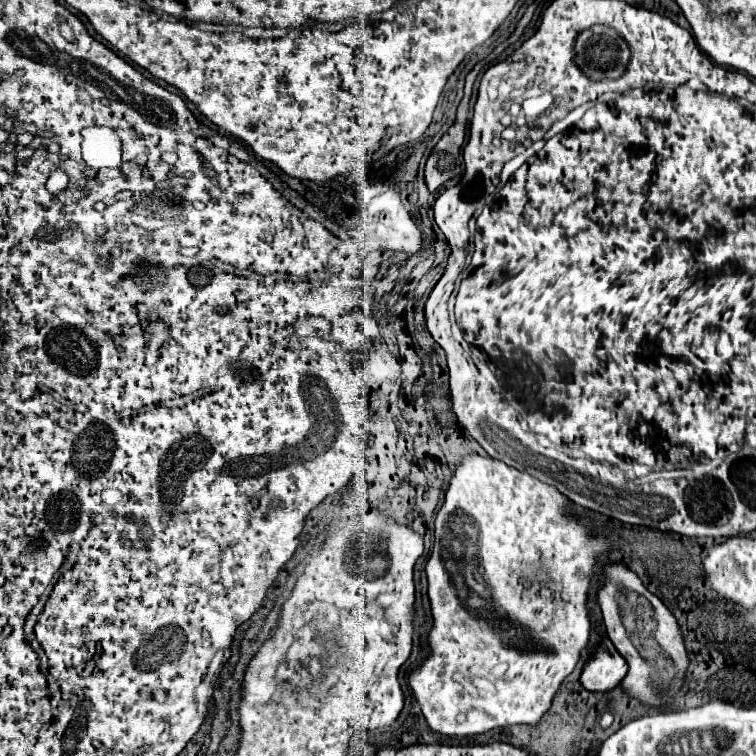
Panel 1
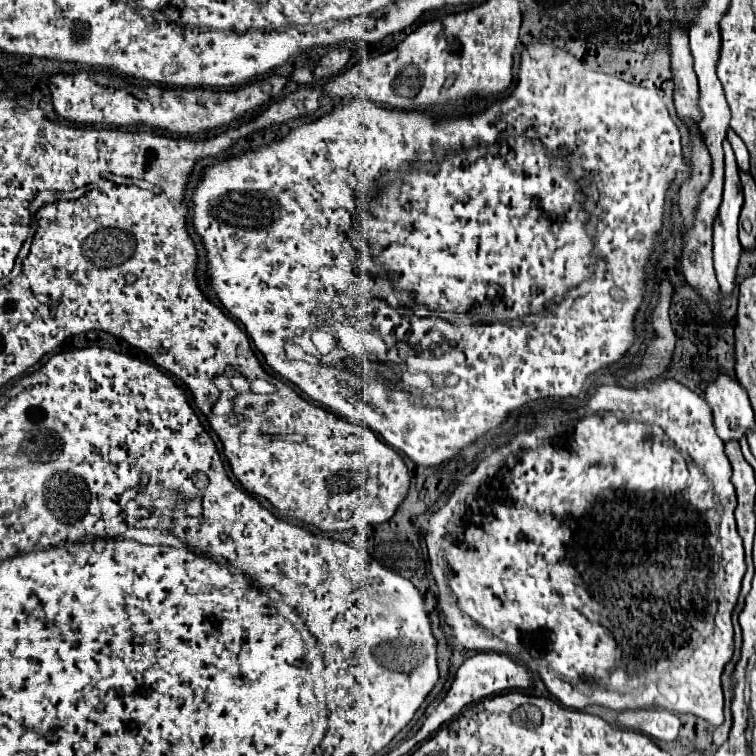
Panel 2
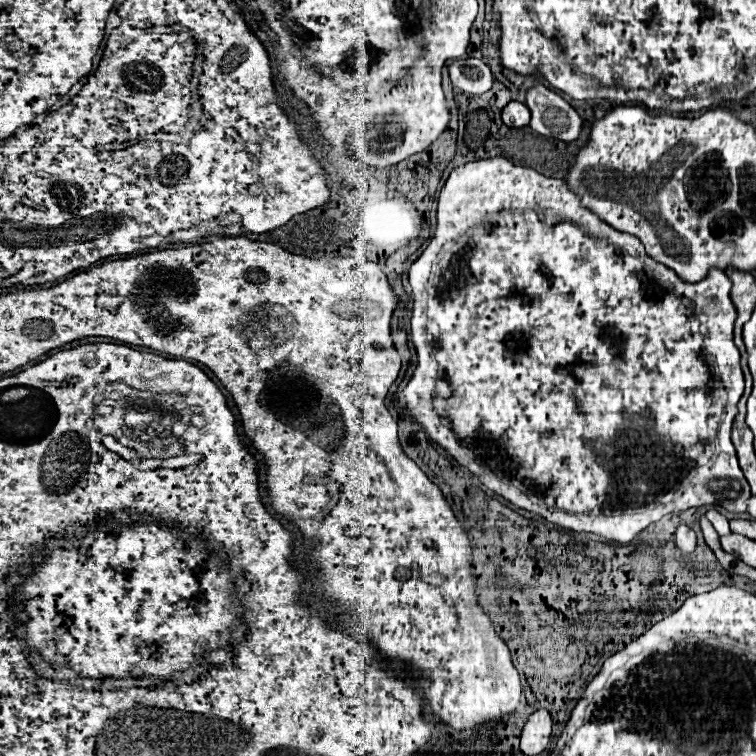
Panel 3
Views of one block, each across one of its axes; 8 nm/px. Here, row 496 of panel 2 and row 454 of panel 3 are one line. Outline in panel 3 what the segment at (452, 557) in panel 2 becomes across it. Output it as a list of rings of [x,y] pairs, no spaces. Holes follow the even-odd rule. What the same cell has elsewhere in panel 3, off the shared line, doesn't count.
[[[504,156],[476,160],[454,168],[440,190],[436,220],[436,232],[430,238],[430,243],[409,268],[410,288],[407,290],[410,292],[405,291],[399,278],[390,287],[397,296],[405,298],[407,294],[410,297],[408,303],[400,301],[397,304],[392,318],[400,318],[407,315],[407,310],[411,311],[409,339],[416,346],[418,354],[416,372],[406,388],[398,394],[396,402],[398,406],[400,400],[404,402],[404,408],[410,412],[410,416],[440,448],[444,448],[458,464],[466,466],[474,476],[478,476],[486,488],[506,496],[508,502],[514,504],[514,494],[520,494],[520,500],[516,502],[518,508],[540,514],[566,530],[592,532],[620,544],[632,542],[644,528],[670,512],[684,512],[688,508],[700,508],[708,504],[720,504],[730,512],[746,512],[750,486],[738,466],[736,450],[730,442],[734,414],[728,414],[736,412],[736,404],[744,392],[744,376],[740,368],[740,352],[734,346],[732,334],[738,312],[730,298],[732,282],[724,270],[712,268],[704,280],[686,284],[682,278],[674,276],[670,268],[650,258],[636,236],[608,228],[608,224],[602,222],[592,210],[584,208],[580,204],[580,196],[572,192],[564,180],[546,178],[532,168],[522,168],[510,162]]]

